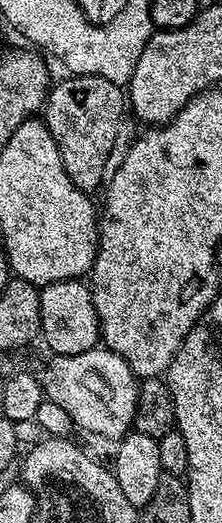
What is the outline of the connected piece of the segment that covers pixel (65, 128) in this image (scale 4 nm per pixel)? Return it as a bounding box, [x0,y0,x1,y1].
[41,75,125,193]

